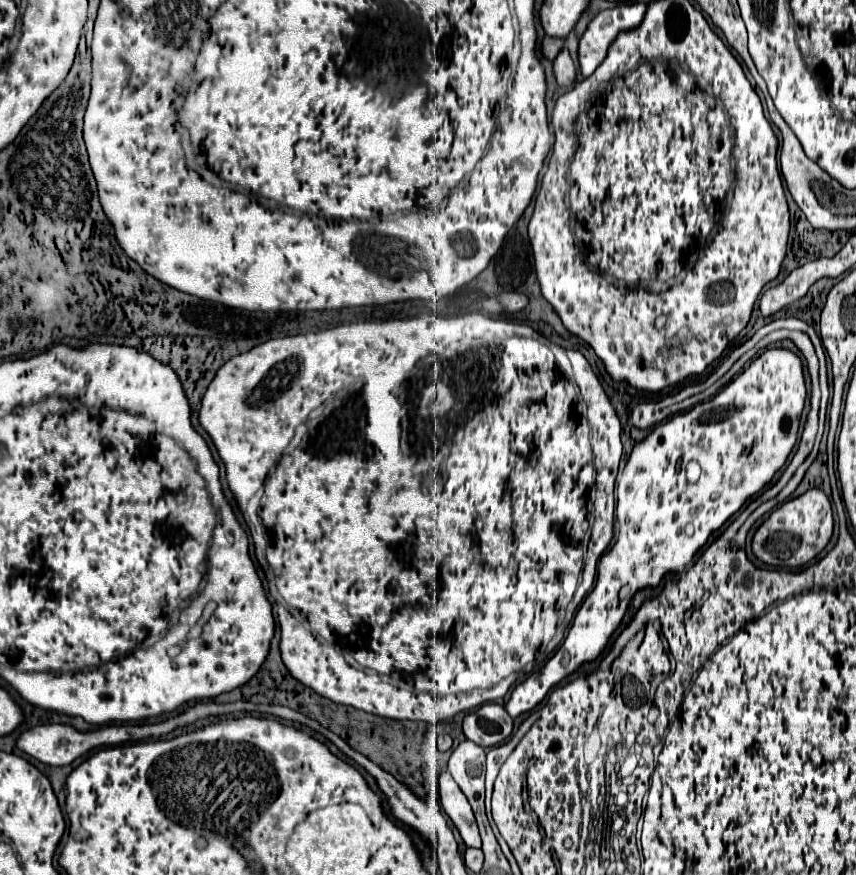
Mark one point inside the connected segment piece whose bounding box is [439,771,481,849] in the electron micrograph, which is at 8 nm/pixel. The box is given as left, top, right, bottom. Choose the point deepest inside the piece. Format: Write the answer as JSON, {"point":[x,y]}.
{"point":[455,804]}

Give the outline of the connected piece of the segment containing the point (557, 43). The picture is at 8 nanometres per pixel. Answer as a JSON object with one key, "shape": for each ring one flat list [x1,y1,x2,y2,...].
{"shape":[[545,37,543,39,543,55,547,57,547,59,555,59,557,55,559,55,559,51,565,47,565,39,561,37]]}

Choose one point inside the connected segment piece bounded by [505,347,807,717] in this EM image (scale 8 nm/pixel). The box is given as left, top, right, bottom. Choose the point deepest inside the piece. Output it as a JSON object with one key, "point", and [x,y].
{"point":[750,427]}

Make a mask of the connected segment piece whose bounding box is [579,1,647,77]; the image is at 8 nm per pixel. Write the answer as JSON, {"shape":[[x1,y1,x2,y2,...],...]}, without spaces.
{"shape":[[641,1,625,3,613,9,601,11,587,27,579,43,581,73,589,77,607,57,607,49,621,31,629,31,641,25,647,5]]}

